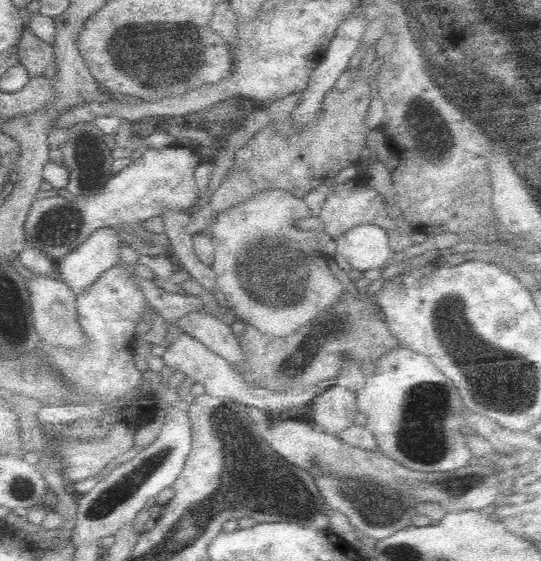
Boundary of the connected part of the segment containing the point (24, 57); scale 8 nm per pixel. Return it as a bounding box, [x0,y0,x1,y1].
[17,28,54,76]

